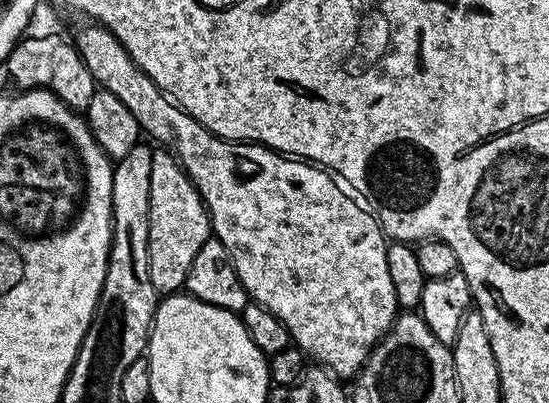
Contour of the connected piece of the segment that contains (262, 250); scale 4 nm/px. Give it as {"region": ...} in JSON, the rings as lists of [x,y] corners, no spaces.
{"region":[[[86,25],[90,26],[82,26],[72,34],[72,41],[84,64],[88,64],[88,72],[92,72],[95,83],[101,89],[112,92],[112,96],[116,96],[116,100],[120,100],[124,108],[136,116],[143,135],[151,134],[158,144],[172,151],[194,181],[203,204],[210,212],[213,237],[228,248],[236,276],[240,276],[247,295],[282,321],[284,328],[288,328],[293,345],[307,359],[314,361],[315,358],[318,361],[315,363],[321,364],[339,379],[353,379],[374,345],[394,325],[400,310],[392,288],[392,275],[388,273],[388,239],[377,218],[365,205],[355,201],[323,167],[252,142],[232,142],[211,134],[187,110],[171,101],[166,91],[141,70],[107,26]]]}

